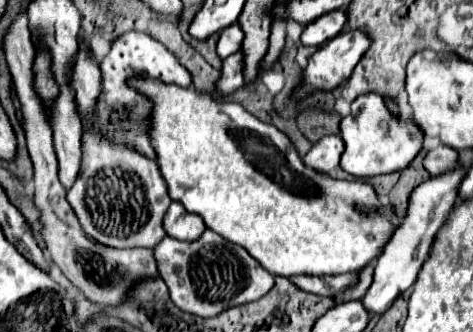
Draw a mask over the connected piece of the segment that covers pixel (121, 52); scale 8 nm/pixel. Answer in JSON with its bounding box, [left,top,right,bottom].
[84,31,192,161]

